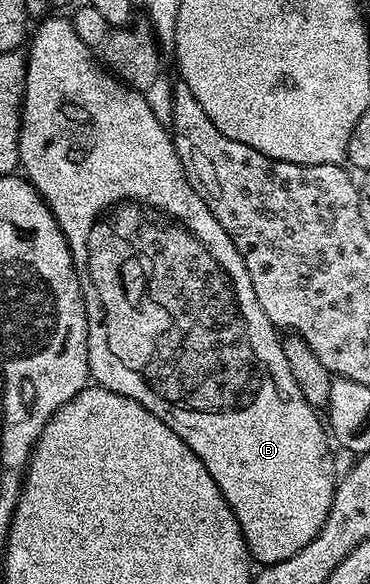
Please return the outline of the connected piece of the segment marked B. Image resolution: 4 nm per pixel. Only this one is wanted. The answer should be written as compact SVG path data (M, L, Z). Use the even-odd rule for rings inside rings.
M67 17L48 18L37 30L35 27L31 31L26 46L28 67L24 77L24 105L20 107L18 140L19 169L40 193L44 203L52 209L58 228L66 236L72 262L78 272L88 321L88 373L95 385L104 386L110 392L118 392L142 404L142 408L154 412L154 416L158 416L158 420L162 420L170 432L179 436L191 448L194 456L202 460L206 472L210 472L214 484L218 484L226 504L230 504L248 545L248 553L260 564L281 562L294 556L294 552L306 548L306 544L318 536L330 512L338 478L334 473L334 450L325 423L321 415L320 418L316 415L319 413L308 403L306 396L302 396L294 376L290 376L281 335L266 312L262 312L262 304L258 304L258 296L254 296L254 284L250 284L250 272L246 272L246 264L238 248L234 248L230 236L226 236L226 228L214 220L202 196L194 192L172 143L169 127L158 124L154 112L150 112L147 97L141 91L132 90L109 73L101 59L92 54L95 54L93 47L78 40L78 32L74 32Z

